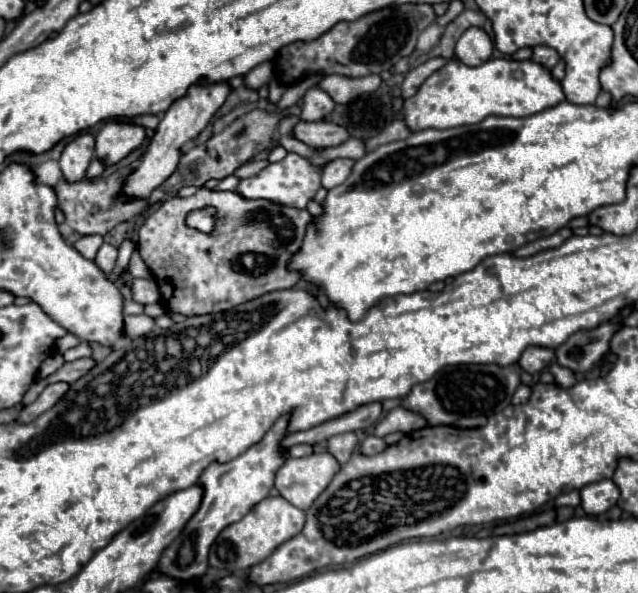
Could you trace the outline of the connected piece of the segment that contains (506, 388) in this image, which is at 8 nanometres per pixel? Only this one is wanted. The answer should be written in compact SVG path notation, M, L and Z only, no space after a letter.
M458 365L444 367L430 381L424 381L412 389L412 393L402 401L406 409L422 413L428 419L428 425L454 425L458 419L468 415L490 417L510 405L516 387L522 383L520 365Z

